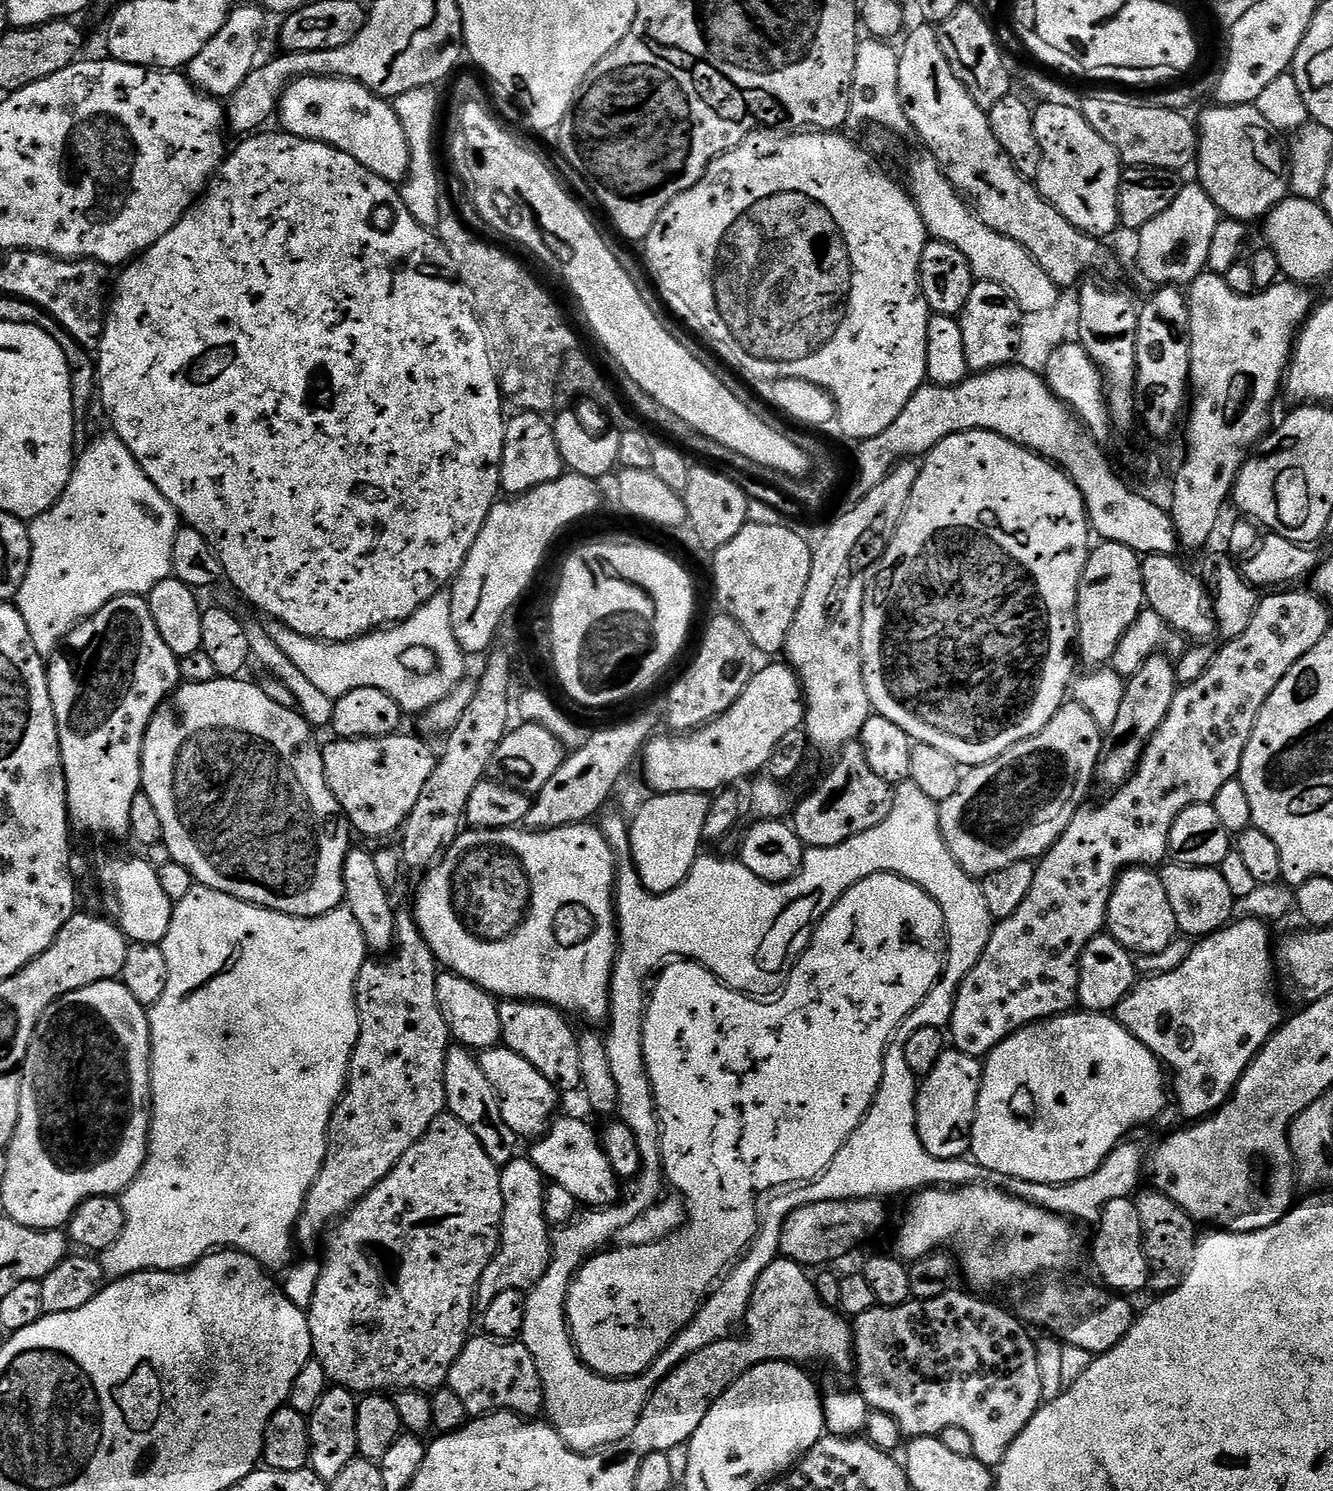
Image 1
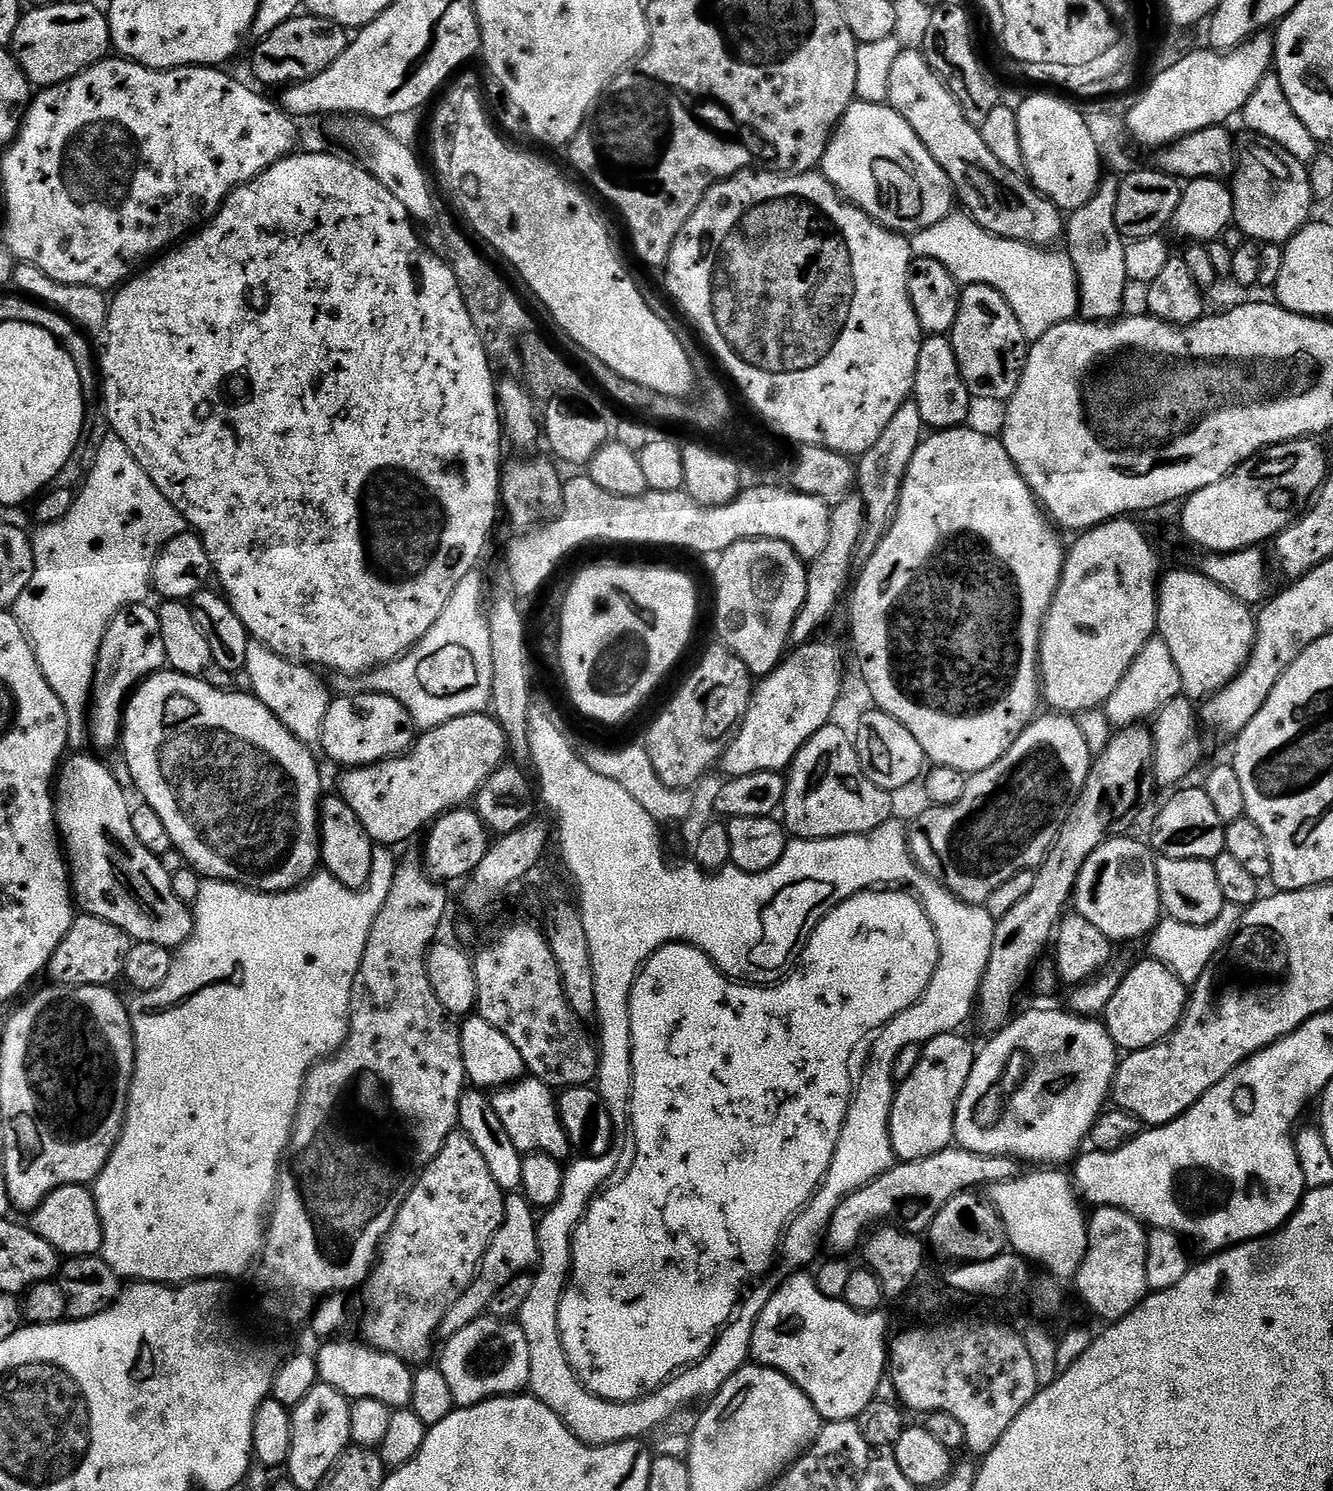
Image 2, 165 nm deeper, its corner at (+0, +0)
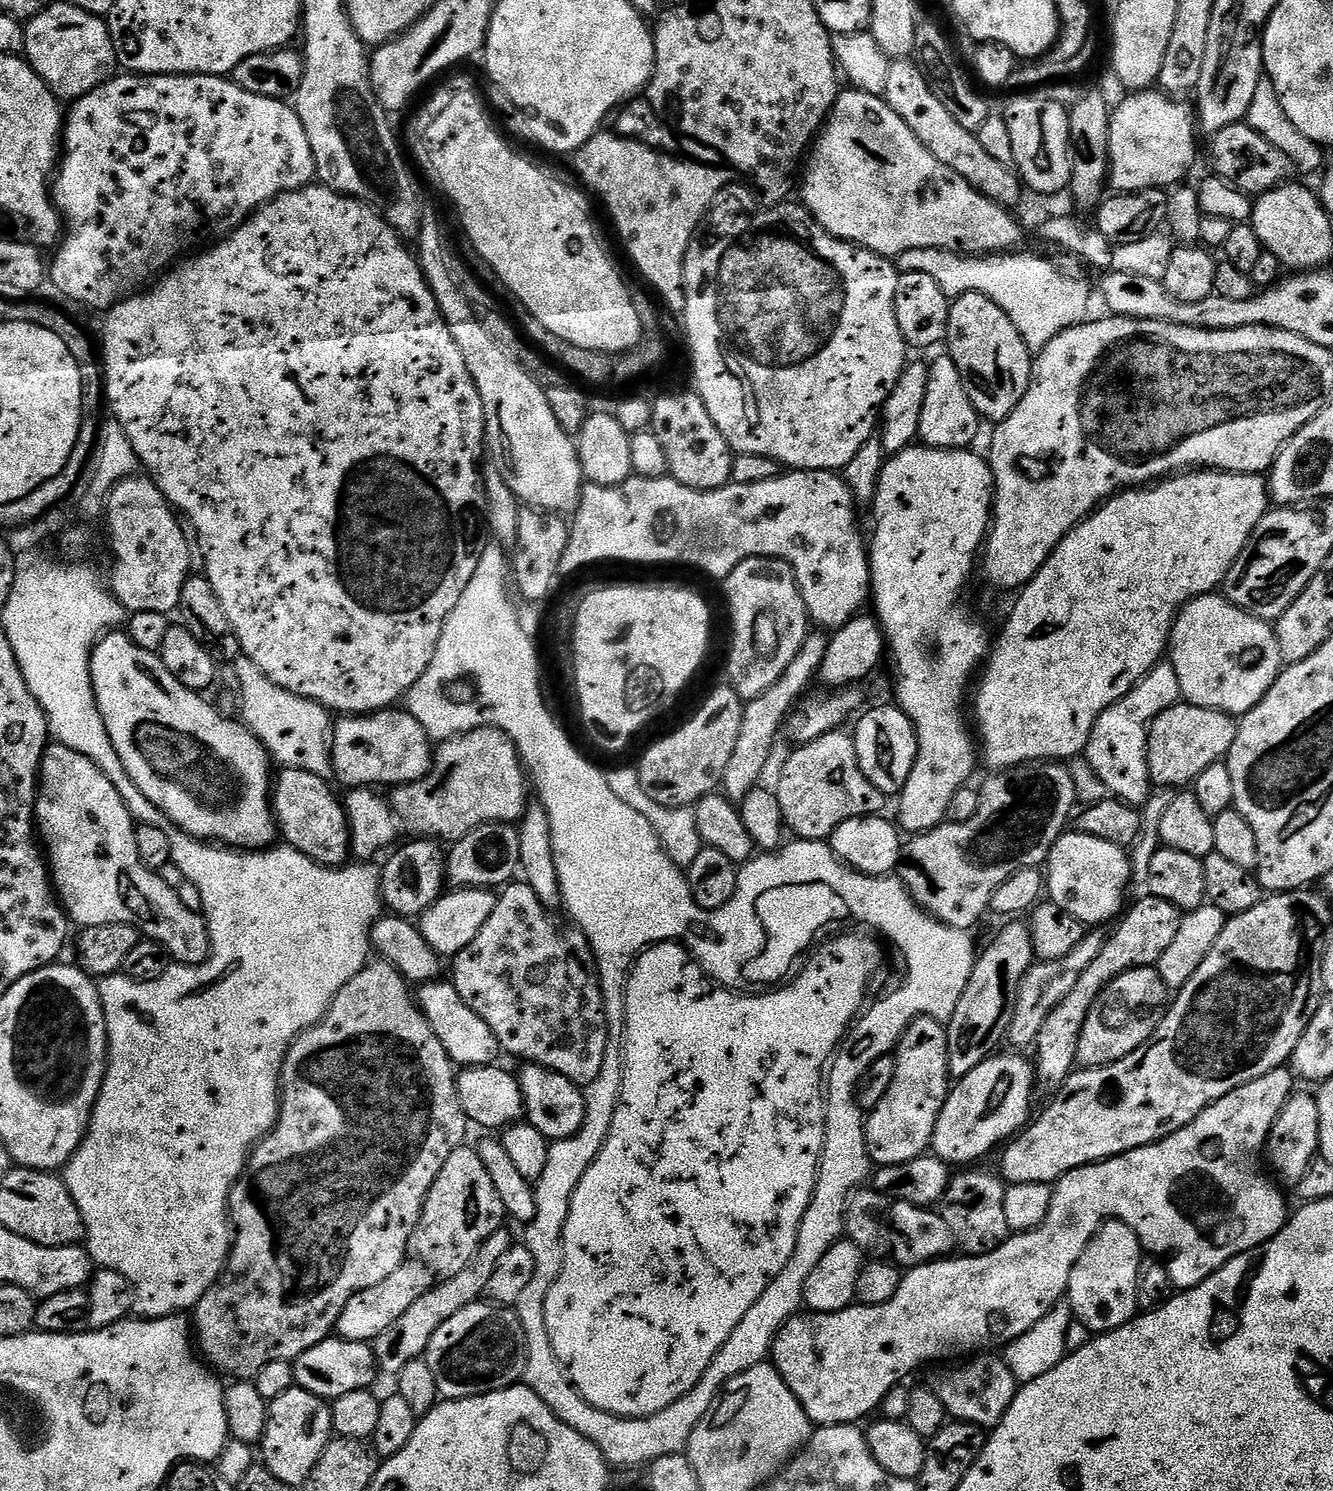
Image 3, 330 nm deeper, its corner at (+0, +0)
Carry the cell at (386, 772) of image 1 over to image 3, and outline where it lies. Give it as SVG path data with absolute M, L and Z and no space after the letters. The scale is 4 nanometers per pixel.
M479 728L443 741L435 749L432 769L418 782L401 784L391 789L390 803L396 819L420 838L435 838L437 841L455 842L470 834L483 824L513 824L523 820L530 803L528 784L524 781L526 768L516 751L516 743L507 732L497 728Z

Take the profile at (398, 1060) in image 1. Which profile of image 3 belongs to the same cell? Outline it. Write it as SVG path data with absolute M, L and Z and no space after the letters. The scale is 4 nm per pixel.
M373 959L354 978L350 978L342 990L338 990L323 1020L307 1028L288 1050L288 1057L284 1060L280 1115L276 1127L253 1148L244 1174L236 1181L228 1198L230 1224L234 1229L234 1243L228 1254L228 1264L220 1279L210 1286L210 1290L206 1290L194 1309L194 1332L198 1337L199 1351L203 1359L221 1373L229 1372L232 1378L248 1382L263 1368L270 1366L270 1362L294 1362L306 1354L310 1346L318 1346L318 1342L329 1339L336 1332L338 1318L354 1294L370 1286L378 1286L378 1282L386 1282L394 1270L405 1267L407 1260L404 1259L408 1252L410 1256L410 1245L420 1225L420 1215L424 1213L430 1190L442 1166L446 1166L446 1158L450 1158L450 1154L454 1154L454 1150L465 1143L464 1135L470 1129L468 1115L462 1110L456 1089L457 1065L446 1054L446 1046L442 1046L438 1034L420 1009L413 989L411 992L408 988L411 988L409 981L389 960Z

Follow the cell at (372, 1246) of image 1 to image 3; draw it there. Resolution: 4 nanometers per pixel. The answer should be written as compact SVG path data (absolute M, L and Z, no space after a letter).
M461 1146L446 1158L446 1166L438 1174L434 1186L430 1190L428 1200L424 1204L424 1213L420 1215L420 1225L416 1228L414 1237L414 1252L420 1255L420 1260L436 1275L437 1281L454 1278L454 1274L462 1274L466 1266L472 1264L472 1259L488 1239L505 1227L506 1213L502 1198L494 1188L494 1181L486 1166L482 1166L482 1158L475 1147Z

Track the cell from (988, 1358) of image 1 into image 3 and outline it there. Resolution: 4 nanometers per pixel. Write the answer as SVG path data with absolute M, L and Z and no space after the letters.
M980 1354L969 1360L972 1361L961 1368L938 1373L930 1380L930 1386L934 1394L938 1394L942 1406L946 1406L952 1420L965 1420L985 1430L991 1430L999 1424L1006 1410L1010 1410L1018 1385L1014 1374L1010 1374L1010 1366L999 1355Z

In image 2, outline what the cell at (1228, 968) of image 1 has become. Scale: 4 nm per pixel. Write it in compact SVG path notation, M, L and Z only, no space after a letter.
M1145 958L1141 964L1125 971L1121 985L1102 1013L1102 1023L1117 1049L1125 1053L1137 1052L1166 1039L1177 1028L1189 995L1189 989L1170 969L1157 960Z

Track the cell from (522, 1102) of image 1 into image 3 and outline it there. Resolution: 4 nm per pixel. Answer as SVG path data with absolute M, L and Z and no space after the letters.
M451 982L419 985L418 1003L432 1029L438 1034L442 1046L446 1046L446 1054L453 1064L464 1068L482 1068L499 1061L496 1059L502 1056L502 1049L498 1038L494 1038L494 1030L490 1030L490 1026L486 1026L486 1022L482 1022L482 1018L478 1018L478 1014L474 1014L474 1010L470 1010L466 1002L462 1002L462 994L458 994Z

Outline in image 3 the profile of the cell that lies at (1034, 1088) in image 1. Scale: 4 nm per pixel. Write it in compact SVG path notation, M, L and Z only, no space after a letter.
M993 1054L988 1057L988 1059L983 1060L981 1064L978 1065L974 1070L970 1070L970 1074L959 1077L958 1083L960 1084L951 1089L948 1093L948 1100L942 1106L942 1114L938 1118L936 1123L936 1129L932 1135L932 1147L931 1151L938 1157L938 1159L943 1160L945 1164L949 1166L955 1166L955 1164L964 1164L960 1166L968 1166L971 1160L976 1160L979 1156L984 1156L987 1152L995 1153L997 1149L1001 1147L1005 1142L1011 1141L1013 1137L1024 1131L1026 1125L1033 1119L1034 1111L1032 1112L1032 1092L1037 1091L1037 1080L1034 1071L1034 1064L1031 1059L1024 1057L1024 1054L1012 1054L1016 1056L1000 1056L1001 1054Z

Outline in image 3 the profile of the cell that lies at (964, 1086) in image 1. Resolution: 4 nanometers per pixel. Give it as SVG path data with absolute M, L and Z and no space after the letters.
M929 1016L918 1017L904 1031L894 1055L894 1082L890 1082L890 1090L886 1090L882 1102L866 1116L868 1157L876 1166L910 1162L931 1149L932 1135L950 1091L948 1029L941 1021Z

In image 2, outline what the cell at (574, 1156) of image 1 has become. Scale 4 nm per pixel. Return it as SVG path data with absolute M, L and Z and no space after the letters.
M525 1078L509 1087L493 1091L490 1099L494 1114L502 1118L502 1126L506 1126L506 1134L510 1134L510 1142L514 1142L522 1154L545 1152L561 1162L569 1159L570 1145L566 1130L560 1124L558 1096L547 1084Z

